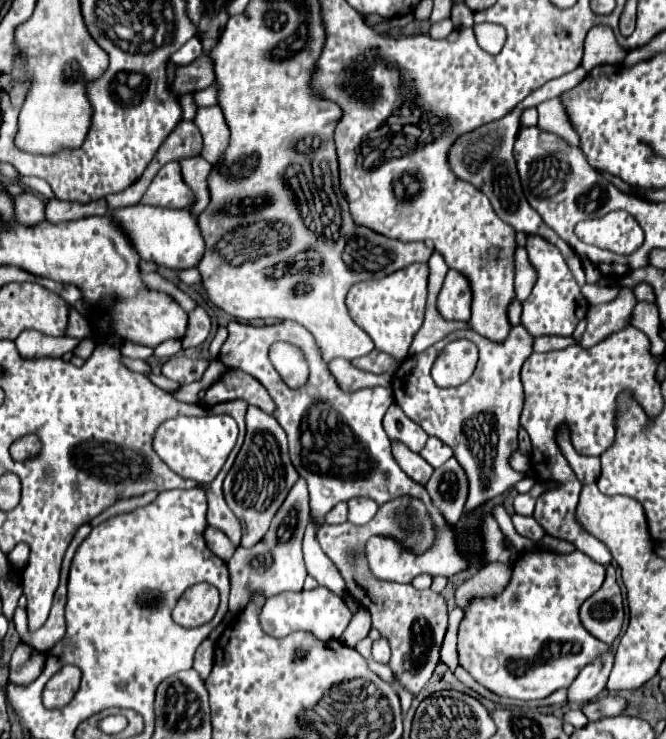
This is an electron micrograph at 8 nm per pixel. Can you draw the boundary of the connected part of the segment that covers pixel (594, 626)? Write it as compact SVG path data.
M607 567L603 587L581 605L583 627L599 641L611 645L623 625L623 597L615 579L615 569Z

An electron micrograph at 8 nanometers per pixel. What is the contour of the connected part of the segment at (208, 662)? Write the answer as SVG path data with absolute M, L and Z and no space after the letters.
M205 639L197 653L195 653L195 663L193 663L193 669L201 675L201 679L205 681L211 673L211 667L213 667L213 643L209 639Z

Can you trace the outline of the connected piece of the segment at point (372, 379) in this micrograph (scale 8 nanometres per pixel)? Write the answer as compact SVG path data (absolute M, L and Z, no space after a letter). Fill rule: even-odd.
M341 357L331 359L329 369L331 369L331 375L335 377L335 381L339 381L339 385L345 391L359 391L363 387L391 387L389 375L371 375L371 373L359 371Z

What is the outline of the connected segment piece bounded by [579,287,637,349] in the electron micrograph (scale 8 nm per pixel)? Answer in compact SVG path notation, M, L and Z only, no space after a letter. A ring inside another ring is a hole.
M631 287L619 289L619 295L601 305L591 305L591 311L587 313L587 329L579 339L581 347L591 347L599 341L603 341L607 335L623 329L629 325L629 315L635 307L635 295Z

